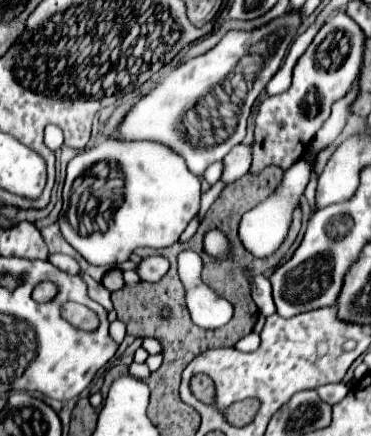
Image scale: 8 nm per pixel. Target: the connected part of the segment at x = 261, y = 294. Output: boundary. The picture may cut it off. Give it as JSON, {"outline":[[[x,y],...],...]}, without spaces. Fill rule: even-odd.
{"outline":[[[257,275],[255,283],[253,283],[253,301],[259,307],[259,313],[263,317],[269,317],[275,313],[275,303],[271,297],[271,283],[265,275]]]}

